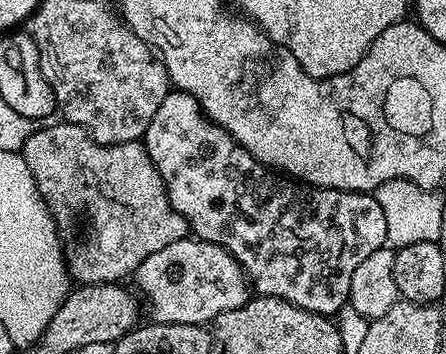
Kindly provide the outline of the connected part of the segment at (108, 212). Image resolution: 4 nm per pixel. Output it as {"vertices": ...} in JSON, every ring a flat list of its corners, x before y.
{"vertices":[[59,122,41,126,30,136,22,150,24,160,34,177,34,185,38,185,38,193,56,218,57,228,74,226,76,215,84,214,88,218,88,236,66,251,69,276,80,285,120,283,136,272,150,253,158,253,158,249,166,249,166,245,185,238,189,234,188,223,170,205,162,177,154,161,150,161,143,142,102,145,92,140,86,128]]}

